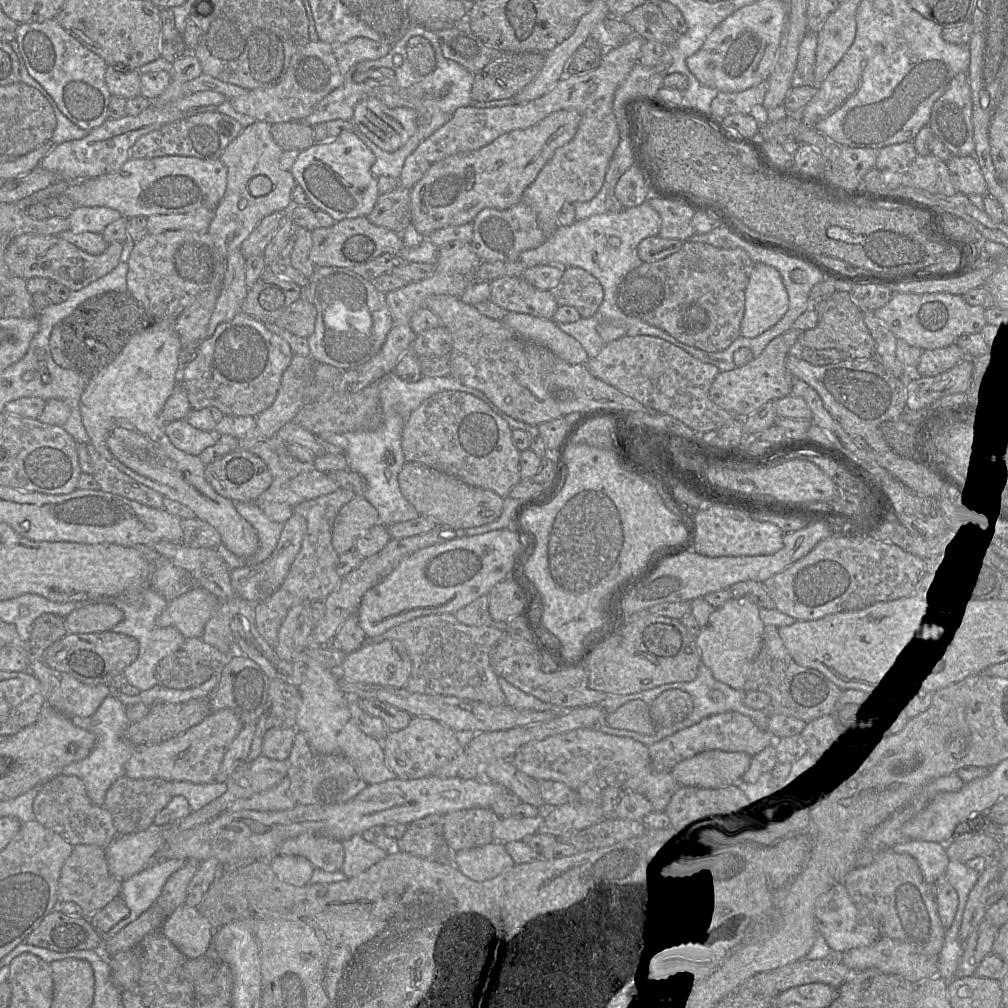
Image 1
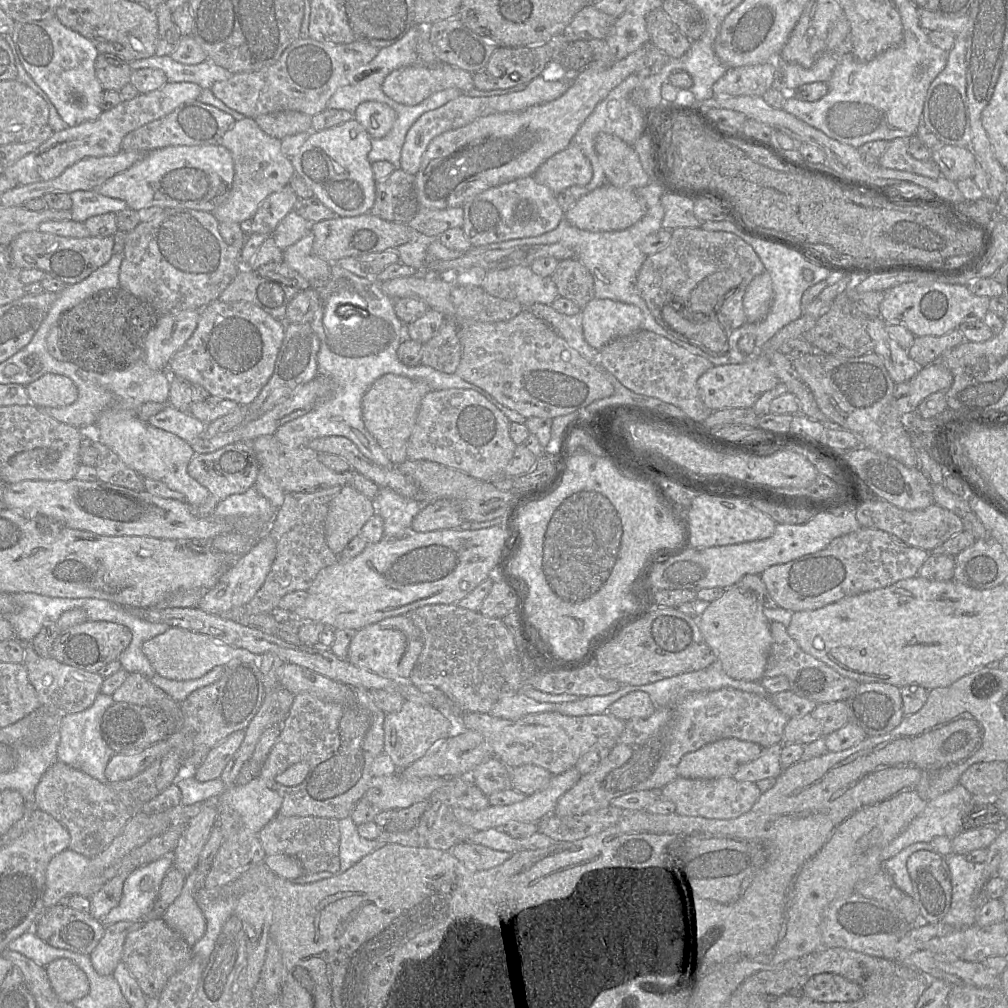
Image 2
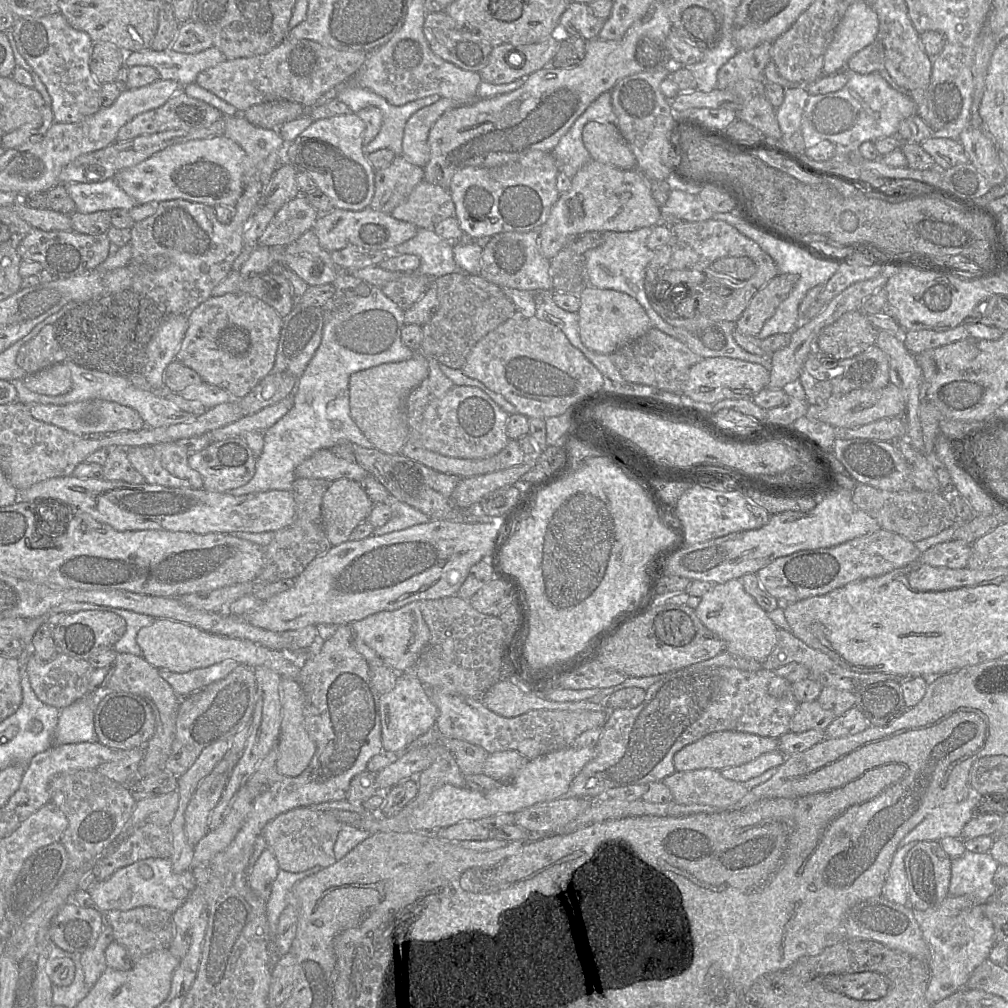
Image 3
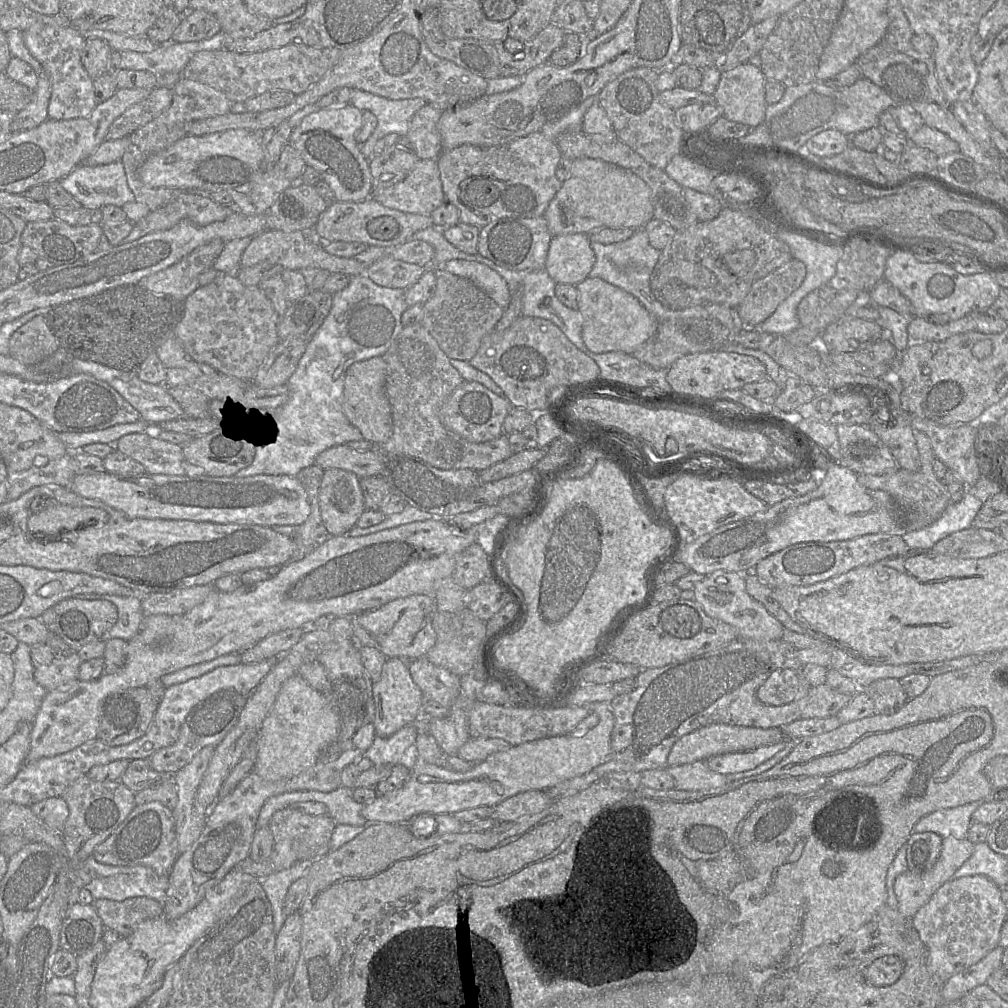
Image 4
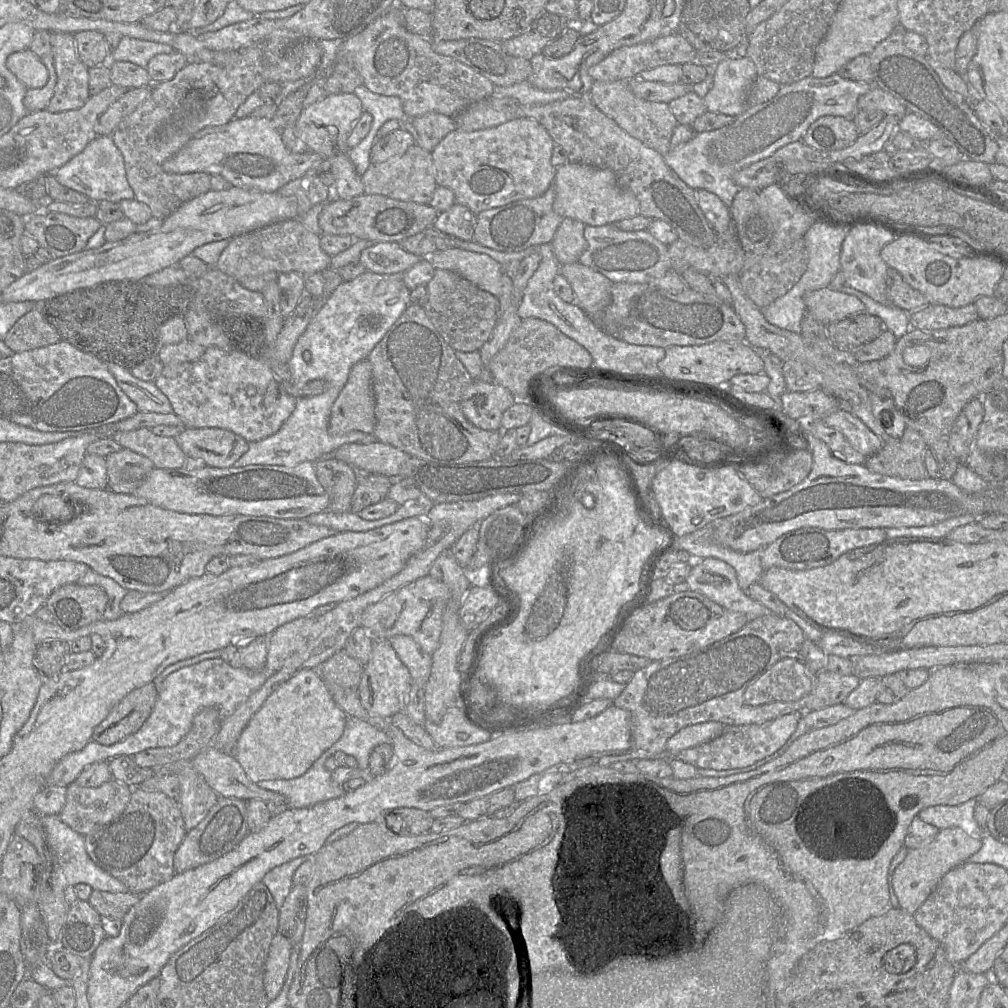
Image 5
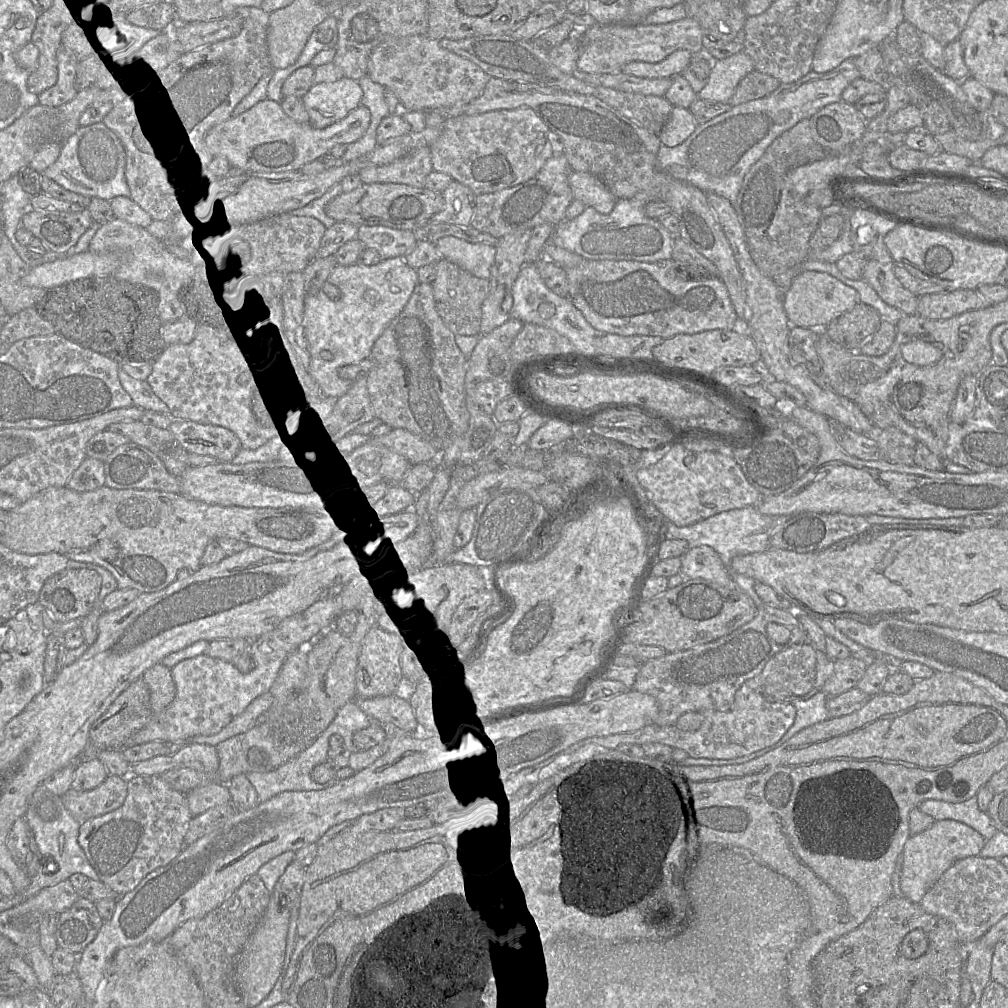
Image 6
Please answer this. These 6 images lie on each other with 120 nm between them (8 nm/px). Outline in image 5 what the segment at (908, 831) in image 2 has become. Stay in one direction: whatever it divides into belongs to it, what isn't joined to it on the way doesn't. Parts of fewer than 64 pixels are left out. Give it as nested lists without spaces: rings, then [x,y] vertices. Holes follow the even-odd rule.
[[[972,798],[957,806],[931,806],[921,810],[917,817],[939,830],[958,827],[968,835],[981,839],[986,832],[980,828],[974,818],[977,803],[977,798]]]

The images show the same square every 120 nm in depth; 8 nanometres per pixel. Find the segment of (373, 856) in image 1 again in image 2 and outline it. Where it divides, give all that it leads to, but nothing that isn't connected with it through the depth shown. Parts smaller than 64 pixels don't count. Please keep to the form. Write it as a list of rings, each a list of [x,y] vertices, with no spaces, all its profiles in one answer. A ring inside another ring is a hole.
[[[350,817],[338,820],[340,830],[338,873],[345,872],[363,857],[378,848],[378,841],[368,840],[359,835],[357,826]]]

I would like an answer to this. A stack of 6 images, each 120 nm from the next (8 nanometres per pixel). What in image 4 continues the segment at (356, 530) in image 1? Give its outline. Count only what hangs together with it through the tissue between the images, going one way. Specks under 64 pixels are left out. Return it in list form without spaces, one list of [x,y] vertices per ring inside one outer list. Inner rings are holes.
[[[324,470],[318,502],[321,520],[329,536],[348,534],[366,510],[359,480],[350,471]]]

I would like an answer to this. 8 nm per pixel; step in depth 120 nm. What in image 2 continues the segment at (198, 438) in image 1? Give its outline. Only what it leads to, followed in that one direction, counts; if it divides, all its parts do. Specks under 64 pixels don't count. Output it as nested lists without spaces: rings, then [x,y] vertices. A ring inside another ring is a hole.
[[[167,405],[162,411],[152,416],[148,423],[171,432],[189,443],[202,437],[207,425],[193,417],[189,411],[180,411],[171,405]]]

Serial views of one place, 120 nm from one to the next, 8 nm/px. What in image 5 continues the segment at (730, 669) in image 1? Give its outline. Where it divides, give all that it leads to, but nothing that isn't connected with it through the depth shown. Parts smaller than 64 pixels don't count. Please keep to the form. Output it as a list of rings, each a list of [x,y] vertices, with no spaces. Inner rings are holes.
[[[694,560],[686,579],[690,590],[699,592],[727,610],[743,613],[748,621],[771,613],[743,591],[734,569],[723,560]]]

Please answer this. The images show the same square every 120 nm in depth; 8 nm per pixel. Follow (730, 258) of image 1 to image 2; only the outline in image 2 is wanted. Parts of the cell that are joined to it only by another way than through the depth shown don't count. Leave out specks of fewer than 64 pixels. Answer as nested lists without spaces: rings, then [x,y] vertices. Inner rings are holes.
[[[676,228],[671,231],[671,239],[665,248],[645,258],[636,284],[647,308],[666,331],[712,356],[722,356],[728,351],[731,333],[746,323],[743,308],[745,290],[764,271],[765,267],[751,245],[734,233]]]

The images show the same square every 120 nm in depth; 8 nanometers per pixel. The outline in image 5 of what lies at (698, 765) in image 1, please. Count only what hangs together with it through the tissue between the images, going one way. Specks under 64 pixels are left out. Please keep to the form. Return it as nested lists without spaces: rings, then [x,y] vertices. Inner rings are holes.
[[[718,721],[687,726],[674,734],[666,744],[667,757],[676,757],[681,751],[708,743],[721,735],[725,725]]]

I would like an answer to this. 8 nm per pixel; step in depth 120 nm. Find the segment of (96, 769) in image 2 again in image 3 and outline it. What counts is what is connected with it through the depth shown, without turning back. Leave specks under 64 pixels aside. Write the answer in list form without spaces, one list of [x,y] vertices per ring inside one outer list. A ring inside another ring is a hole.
[[[96,688],[87,697],[62,709],[54,731],[54,744],[98,742],[95,712],[101,699],[110,692],[113,691]]]

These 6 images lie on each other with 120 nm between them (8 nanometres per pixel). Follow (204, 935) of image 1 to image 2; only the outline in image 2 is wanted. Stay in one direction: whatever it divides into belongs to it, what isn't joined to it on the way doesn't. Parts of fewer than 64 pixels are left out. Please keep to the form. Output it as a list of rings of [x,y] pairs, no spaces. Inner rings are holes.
[[[196,868],[186,877],[180,896],[168,907],[163,919],[168,926],[179,932],[192,948],[205,934],[206,922],[201,907],[196,899],[195,881],[197,878]]]

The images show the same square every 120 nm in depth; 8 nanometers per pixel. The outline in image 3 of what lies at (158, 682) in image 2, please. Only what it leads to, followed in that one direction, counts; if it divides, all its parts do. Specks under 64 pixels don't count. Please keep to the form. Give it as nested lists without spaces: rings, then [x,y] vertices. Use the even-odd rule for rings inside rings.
[[[228,659],[205,668],[198,668],[185,673],[160,670],[160,675],[172,686],[177,695],[181,699],[184,699],[192,693],[224,679],[238,665],[236,661]]]

